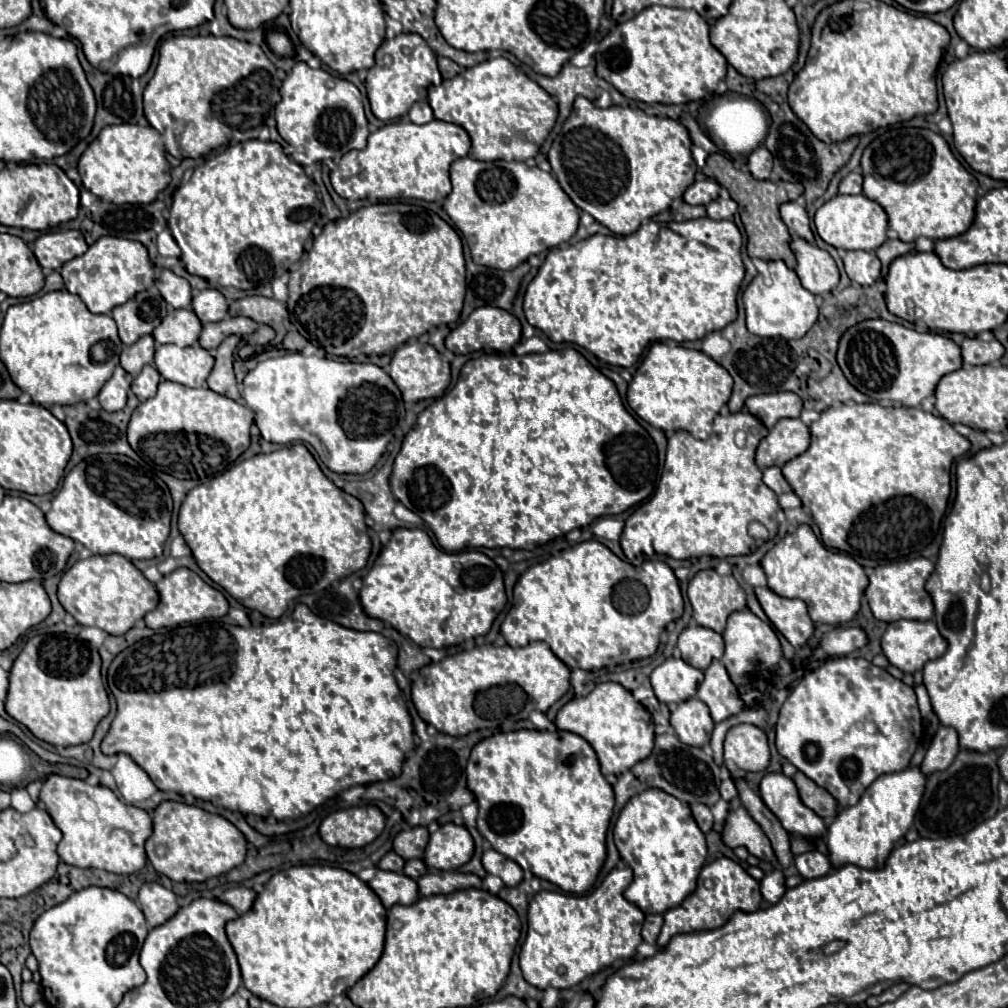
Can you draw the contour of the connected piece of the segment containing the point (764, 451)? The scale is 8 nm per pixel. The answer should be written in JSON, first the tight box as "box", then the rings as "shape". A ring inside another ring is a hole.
{"box":[757,419,809,467],"shape":[[[781,419],[757,447],[757,465],[783,467],[809,447],[809,427],[801,419]]]}

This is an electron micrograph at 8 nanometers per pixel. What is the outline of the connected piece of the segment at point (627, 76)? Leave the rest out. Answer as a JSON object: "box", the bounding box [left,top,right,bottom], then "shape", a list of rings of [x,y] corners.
{"box":[595,5,727,105],"shape":[[[653,5],[643,9],[633,19],[619,23],[601,43],[595,53],[597,59],[597,75],[611,83],[619,93],[627,99],[643,101],[643,103],[663,103],[663,105],[681,105],[697,99],[705,99],[713,95],[717,83],[725,79],[727,59],[711,45],[709,41],[709,25],[707,21],[689,9]]]}

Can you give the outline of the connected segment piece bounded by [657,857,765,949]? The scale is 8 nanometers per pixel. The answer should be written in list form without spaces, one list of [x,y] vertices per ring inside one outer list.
[[[721,857],[703,867],[695,893],[691,893],[681,905],[669,909],[663,915],[663,929],[657,937],[657,947],[663,949],[673,935],[697,933],[723,927],[735,911],[757,911],[763,905],[763,895],[759,891],[759,881],[755,881],[739,863],[729,857]]]

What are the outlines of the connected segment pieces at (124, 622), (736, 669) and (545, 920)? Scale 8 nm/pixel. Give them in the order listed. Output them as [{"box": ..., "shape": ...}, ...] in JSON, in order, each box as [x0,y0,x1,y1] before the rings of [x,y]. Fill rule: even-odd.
[{"box":[59,555,159,635],"shape":[[[91,555],[89,559],[77,561],[59,581],[59,603],[67,613],[81,625],[99,627],[111,635],[127,633],[135,621],[143,619],[145,613],[153,611],[159,603],[157,589],[143,573],[123,555]]]},{"box":[721,609,783,709],"shape":[[[743,609],[743,611],[729,615],[727,627],[723,631],[723,639],[725,639],[725,653],[723,653],[721,661],[727,667],[731,681],[739,689],[741,701],[751,709],[769,705],[773,679],[779,673],[779,663],[783,657],[779,637],[771,629],[771,625],[761,621],[749,609]]]},{"box":[519,867,645,989],"shape":[[[629,867],[623,869],[613,869],[603,883],[585,895],[569,895],[569,893],[559,893],[559,891],[539,891],[533,901],[529,903],[529,931],[527,939],[521,945],[519,951],[519,961],[521,961],[521,971],[527,983],[531,983],[537,989],[569,989],[579,985],[583,979],[591,977],[593,973],[601,971],[603,967],[611,965],[613,961],[619,959],[633,959],[637,945],[643,941],[641,939],[641,923],[645,919],[643,911],[629,903],[623,893],[633,881],[633,871]],[[565,967],[565,975],[559,975],[557,969]]]}]

